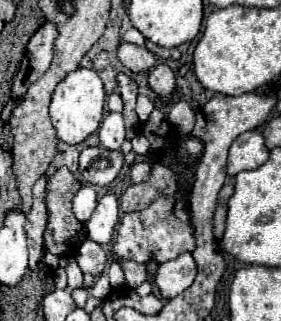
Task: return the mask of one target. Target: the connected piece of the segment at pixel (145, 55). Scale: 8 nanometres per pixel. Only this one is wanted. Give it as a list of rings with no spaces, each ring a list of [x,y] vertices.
[[[121,42],[117,56],[123,62],[123,66],[127,66],[135,74],[137,72],[149,72],[157,64],[155,54],[151,54],[147,48],[137,46],[137,44],[123,44]]]

